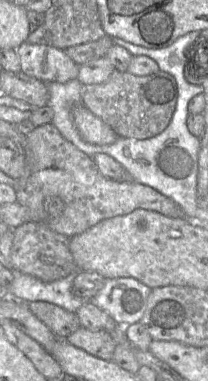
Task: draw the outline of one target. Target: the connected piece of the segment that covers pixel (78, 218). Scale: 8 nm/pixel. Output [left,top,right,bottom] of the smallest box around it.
[16,123,185,238]

